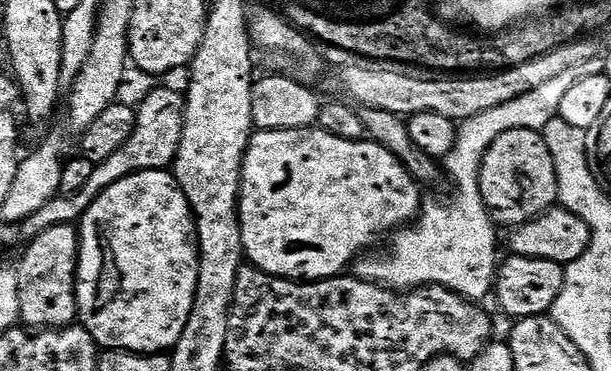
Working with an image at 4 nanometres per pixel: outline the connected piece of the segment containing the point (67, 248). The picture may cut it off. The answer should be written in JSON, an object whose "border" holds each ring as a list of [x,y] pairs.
{"border":[[[75,225],[49,227],[26,246],[19,270],[19,316],[31,331],[65,329],[77,321],[75,278],[79,272],[79,234]]]}

